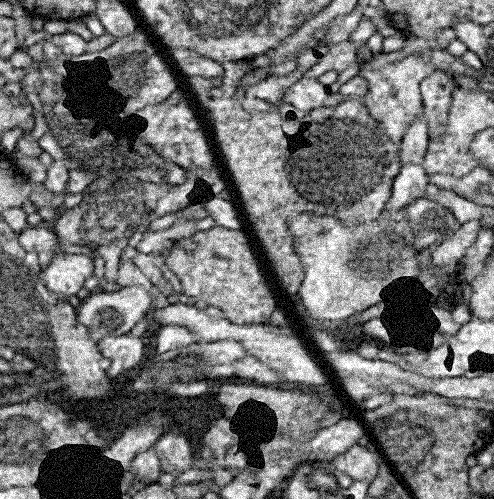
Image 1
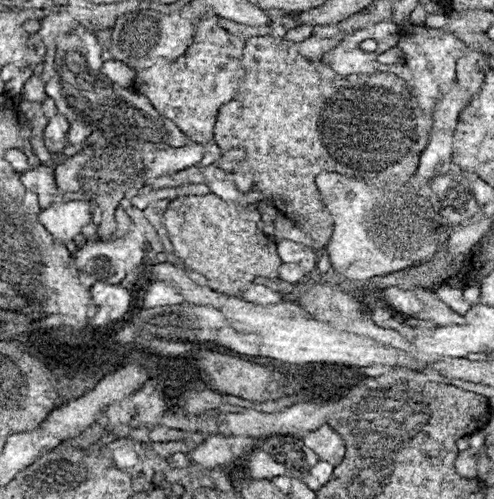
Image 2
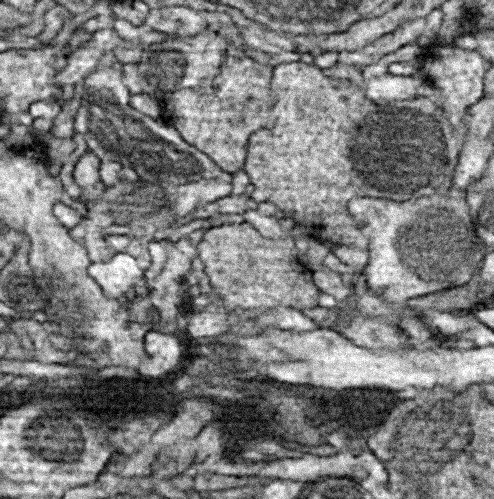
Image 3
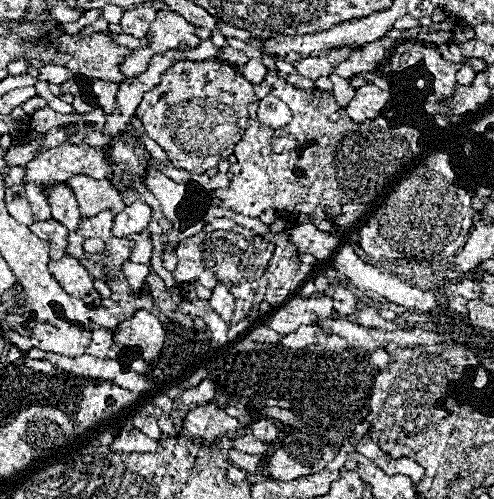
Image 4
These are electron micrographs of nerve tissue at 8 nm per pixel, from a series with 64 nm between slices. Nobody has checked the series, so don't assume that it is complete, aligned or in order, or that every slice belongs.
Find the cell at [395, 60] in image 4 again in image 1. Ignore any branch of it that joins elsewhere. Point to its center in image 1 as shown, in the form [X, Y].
[395, 101]

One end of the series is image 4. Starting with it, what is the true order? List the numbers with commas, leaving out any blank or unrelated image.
4, 3, 2, 1

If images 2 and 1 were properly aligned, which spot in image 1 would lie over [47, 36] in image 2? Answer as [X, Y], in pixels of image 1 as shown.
[32, 93]

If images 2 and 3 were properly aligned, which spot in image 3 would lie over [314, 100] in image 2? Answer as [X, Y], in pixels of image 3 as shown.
[343, 126]

